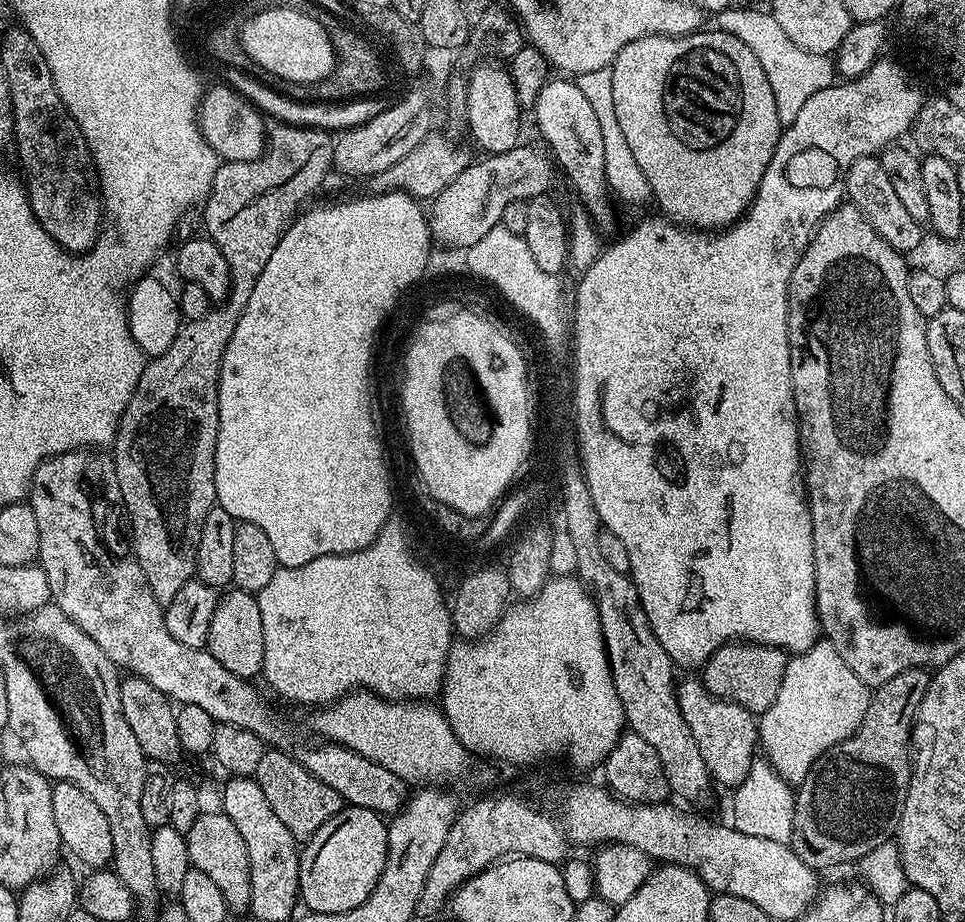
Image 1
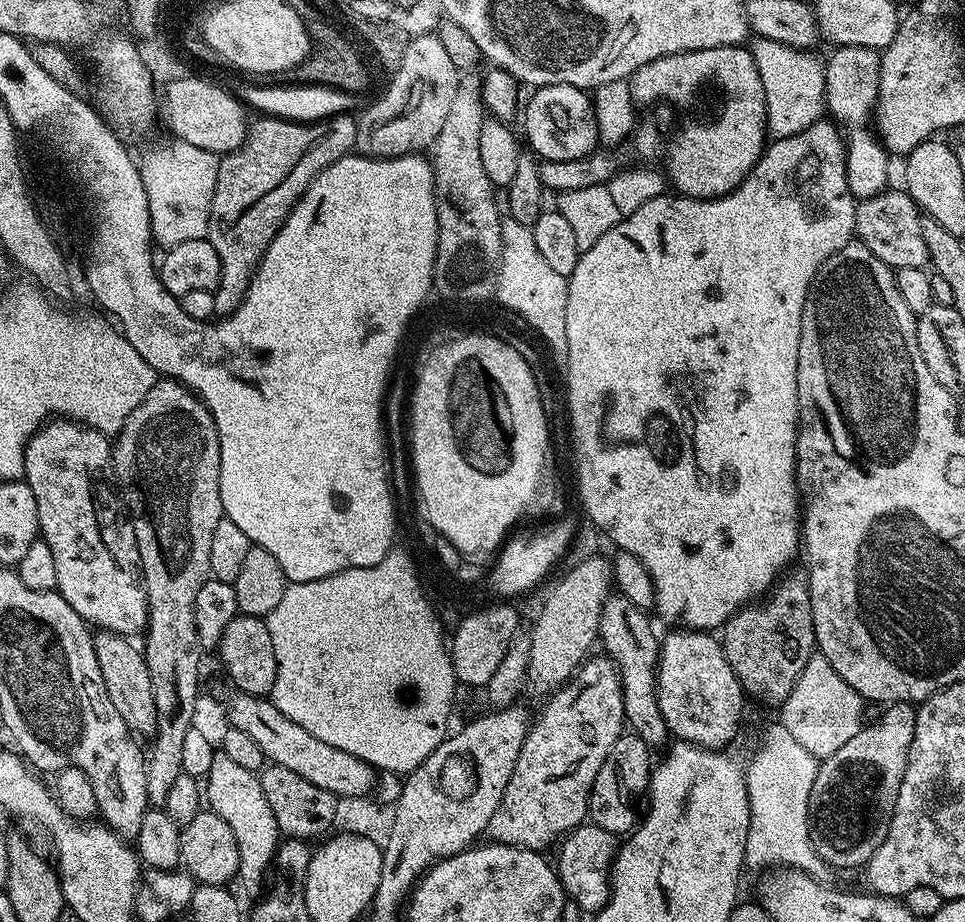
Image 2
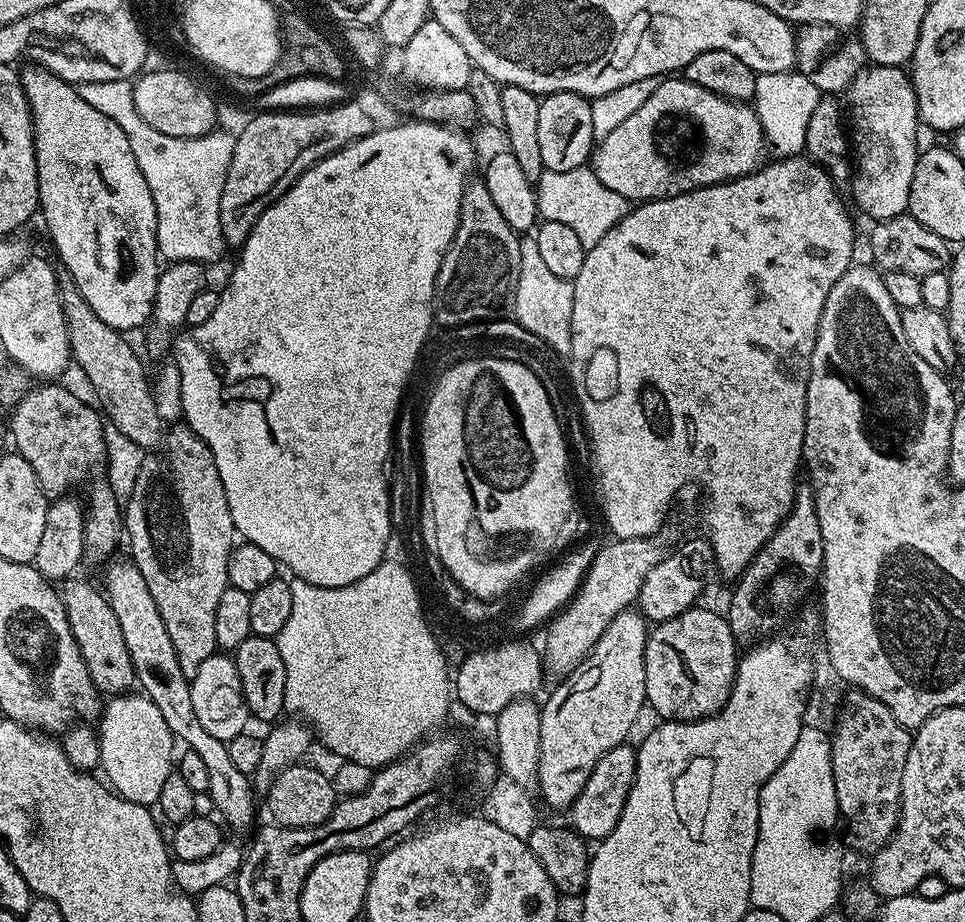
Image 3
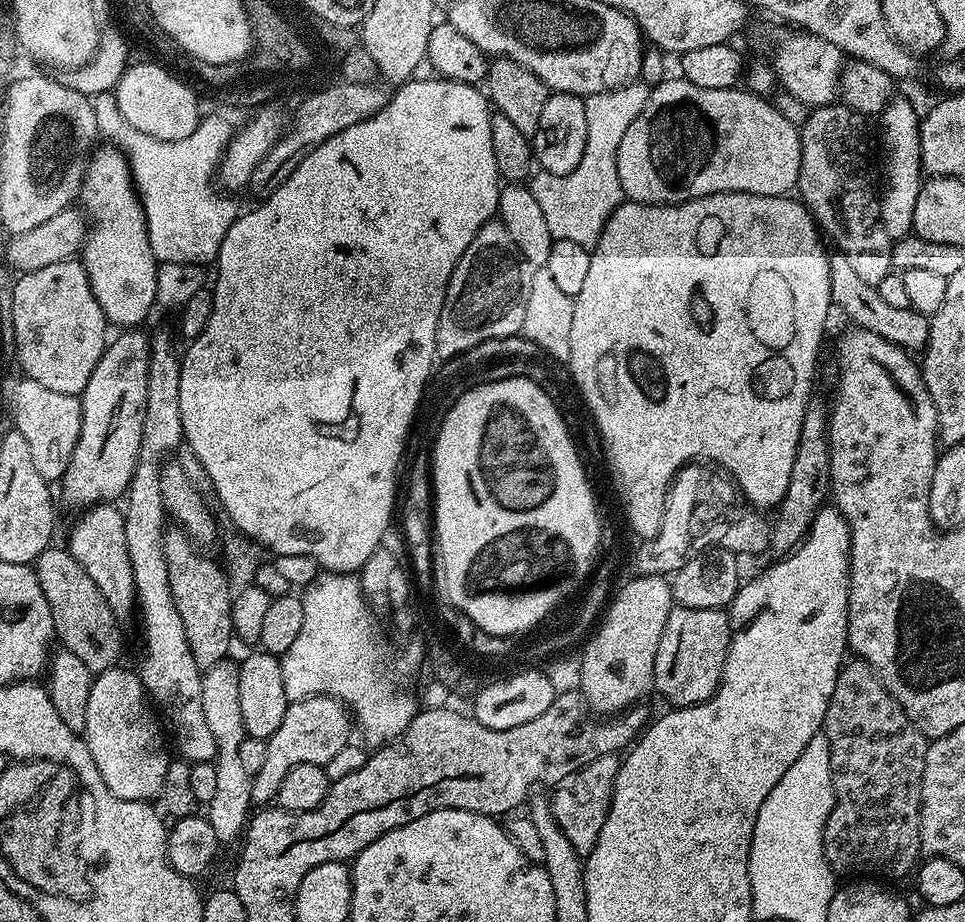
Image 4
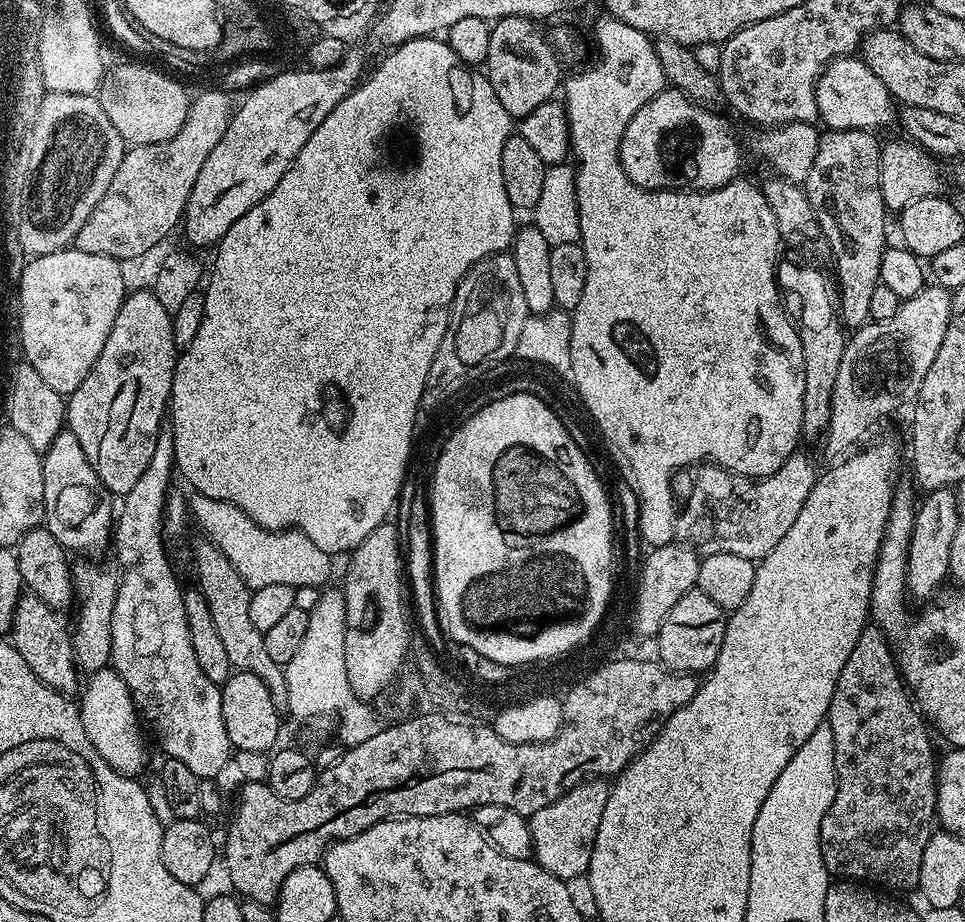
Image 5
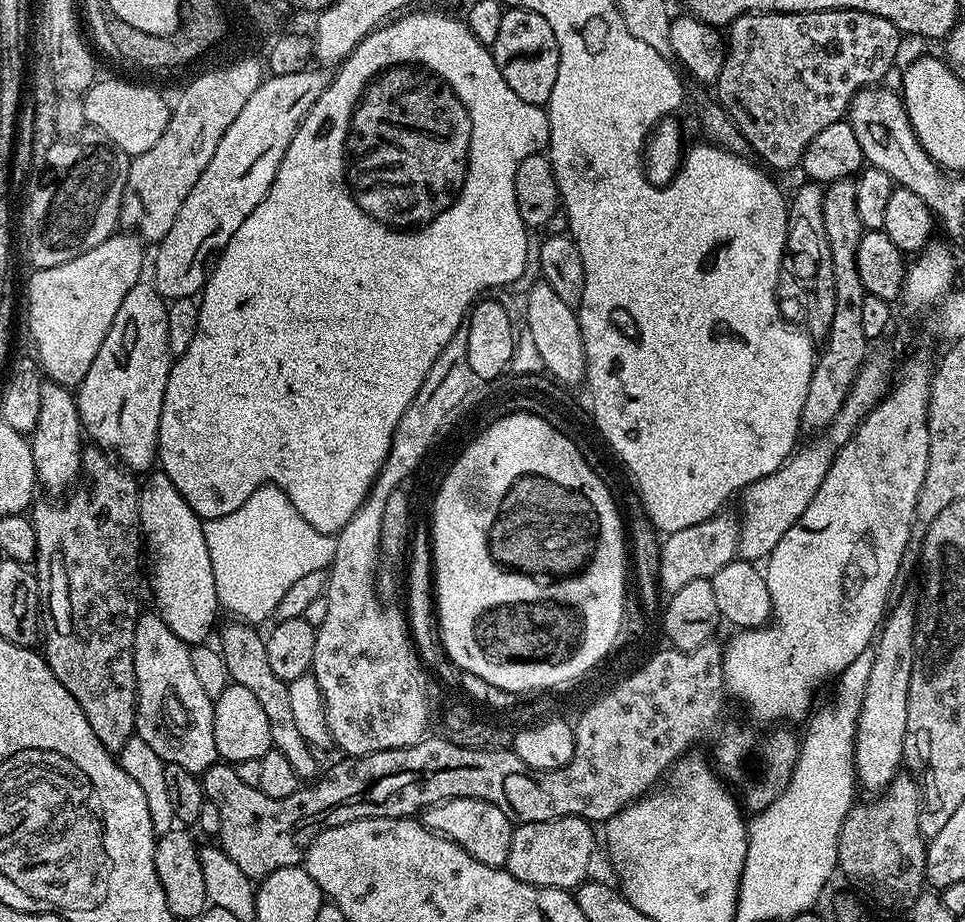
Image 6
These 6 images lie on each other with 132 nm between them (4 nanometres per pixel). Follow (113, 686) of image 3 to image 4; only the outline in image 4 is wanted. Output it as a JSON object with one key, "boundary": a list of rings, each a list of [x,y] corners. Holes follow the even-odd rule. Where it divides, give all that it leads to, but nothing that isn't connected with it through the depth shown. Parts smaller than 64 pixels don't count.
{"boundary":[[[49,546],[34,565],[38,586],[42,586],[46,602],[50,602],[55,639],[64,640],[63,647],[78,654],[78,658],[82,658],[83,664],[93,674],[117,667],[121,663],[120,651],[124,648],[123,642],[120,641],[121,621],[114,614],[114,610],[110,610],[106,598],[102,598],[102,590],[94,586],[90,574],[82,570],[82,566],[69,554],[67,547],[56,547]]]}

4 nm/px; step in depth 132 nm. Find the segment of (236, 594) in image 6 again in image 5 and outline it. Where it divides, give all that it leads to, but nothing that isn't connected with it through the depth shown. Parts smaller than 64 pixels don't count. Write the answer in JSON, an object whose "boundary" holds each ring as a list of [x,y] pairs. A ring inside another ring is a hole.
{"boundary":[[[192,492],[187,497],[188,511],[191,519],[200,523],[205,537],[222,550],[222,554],[230,560],[230,566],[242,574],[248,587],[255,590],[262,586],[274,586],[274,582],[282,582],[293,586],[314,586],[320,588],[332,576],[333,557],[326,550],[318,550],[306,534],[298,530],[271,532],[268,528],[258,526],[238,506],[228,500],[206,498],[206,494]]]}

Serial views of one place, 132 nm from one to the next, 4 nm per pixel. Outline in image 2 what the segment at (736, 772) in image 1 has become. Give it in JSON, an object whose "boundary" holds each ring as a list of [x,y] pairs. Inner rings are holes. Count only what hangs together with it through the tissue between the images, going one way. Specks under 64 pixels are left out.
{"boundary":[[[672,630],[660,641],[660,657],[656,667],[656,693],[658,708],[662,710],[662,718],[666,722],[669,733],[677,741],[686,744],[697,744],[699,748],[724,750],[728,743],[740,732],[740,719],[744,716],[744,687],[738,682],[734,670],[730,670],[730,662],[726,662],[724,645],[716,640],[711,631],[694,632],[691,630]]]}

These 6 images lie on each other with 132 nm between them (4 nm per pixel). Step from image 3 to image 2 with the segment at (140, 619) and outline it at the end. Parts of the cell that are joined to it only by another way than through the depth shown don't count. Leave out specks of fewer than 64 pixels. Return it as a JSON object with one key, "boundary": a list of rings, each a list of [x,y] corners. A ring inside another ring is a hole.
{"boundary":[[[218,754],[206,777],[206,804],[214,814],[218,814],[218,818],[222,818],[222,822],[230,826],[230,830],[234,830],[234,842],[238,842],[240,859],[236,871],[239,883],[242,882],[250,891],[259,893],[269,879],[270,869],[276,859],[276,849],[282,843],[278,822],[274,822],[274,813],[266,803],[266,794],[262,794],[259,775]]]}

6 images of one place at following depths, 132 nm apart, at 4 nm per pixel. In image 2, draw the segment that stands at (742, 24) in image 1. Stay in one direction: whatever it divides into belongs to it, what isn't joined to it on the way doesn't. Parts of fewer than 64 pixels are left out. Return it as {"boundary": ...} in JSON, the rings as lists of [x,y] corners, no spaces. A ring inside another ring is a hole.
{"boundary":[[[755,39],[750,51],[766,94],[767,131],[775,138],[792,137],[821,119],[826,105],[824,64],[809,51],[786,46],[772,39]]]}

